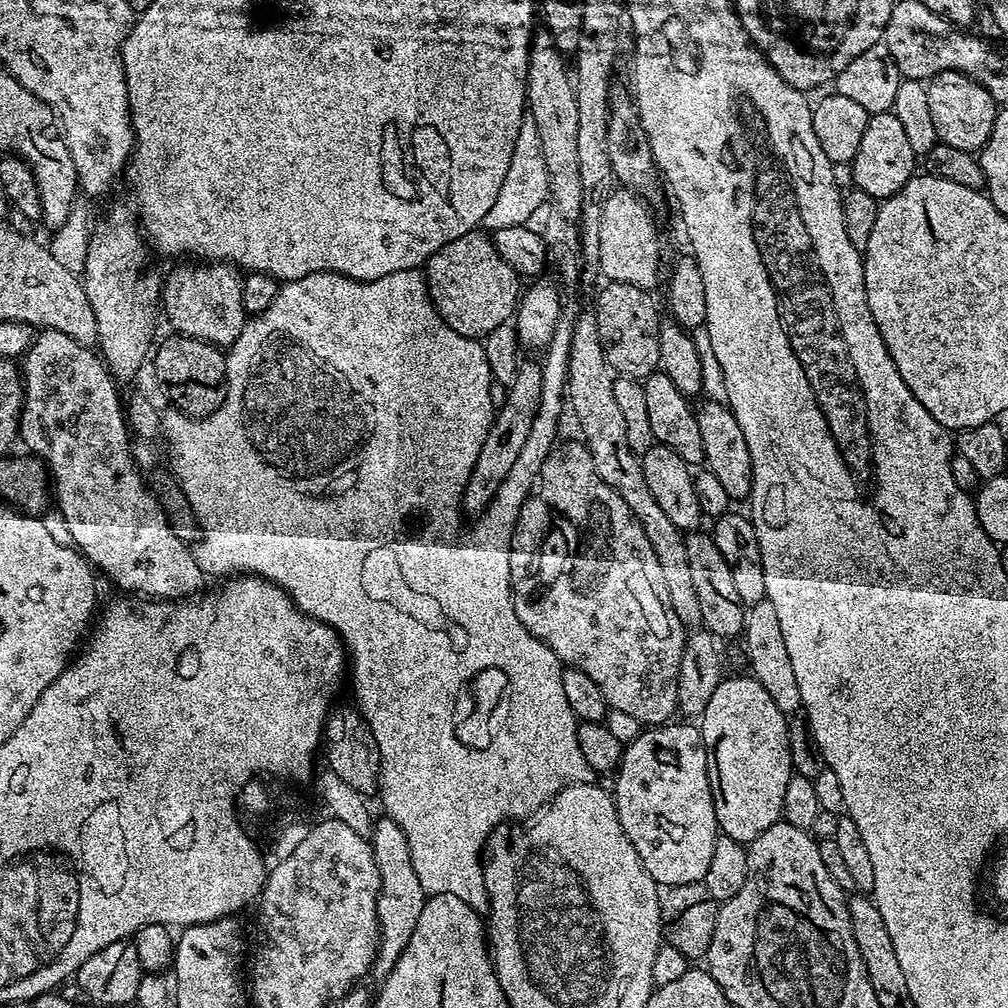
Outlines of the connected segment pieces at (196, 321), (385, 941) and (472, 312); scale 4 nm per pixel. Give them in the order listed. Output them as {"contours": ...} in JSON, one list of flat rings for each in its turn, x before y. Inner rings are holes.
{"contours":[[[180,262,169,276,162,280,162,312,168,315,173,333,189,336,202,342,215,344,221,350,231,349,237,338,244,333,246,313,242,302,244,276,235,264,227,262]],[[387,818,377,819,370,843,374,850,374,860,378,862,380,875,378,898,380,945,372,963,371,975,377,976,377,981,383,982,390,974,390,970,394,970,398,958,402,958,402,950,406,950,406,942,410,942,410,934,414,934,414,926,418,926,426,893,422,890,422,882,418,882,418,874,414,870,410,842,406,840,406,834,394,821]],[[473,230,446,242,442,250,430,257,426,265,428,294,440,312,440,317,458,330,458,334,485,338,513,319,522,295,521,277,506,264,494,246,491,235]]]}

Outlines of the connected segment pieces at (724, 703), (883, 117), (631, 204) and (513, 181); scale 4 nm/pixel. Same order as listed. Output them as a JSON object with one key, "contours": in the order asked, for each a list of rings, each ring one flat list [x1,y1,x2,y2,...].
{"contours":[[[751,675,721,679,698,727,708,755,708,777,716,822,723,835,750,842,781,819,786,782,793,776,788,721]],[[874,112,868,117,866,134,862,134,862,143,858,146,858,154,854,154,850,165,851,183,855,187,866,190,878,202,883,202,894,195,906,182,917,175,918,157,906,139,906,129,893,112]],[[620,186,612,191,610,198,606,198,606,202,600,207,600,217,602,218,602,226,600,227,600,233,602,234,602,242,600,243,600,270,601,273,609,281,617,280,618,282,626,282,627,284,633,284,639,288,647,288,649,290,655,289,655,284,662,280,662,272,660,276,660,232,656,229,656,224,652,221,652,212,647,208,645,197,629,190,627,187]],[[525,118,518,132,518,142,514,144,514,154,510,156,510,170,506,170,502,186,498,186,498,198,494,198,494,206,490,206,483,227,495,230,502,226,528,224,531,216,548,199,548,175,546,158,542,155,542,137,538,135,538,126,534,126,531,118]]]}

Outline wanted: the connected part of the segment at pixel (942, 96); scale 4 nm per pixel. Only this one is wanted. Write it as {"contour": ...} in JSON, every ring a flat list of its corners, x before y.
{"contour":[[940,72,927,81,926,103,934,118,939,143,976,154,986,146,990,130,994,130,998,102,974,78,961,72]]}

